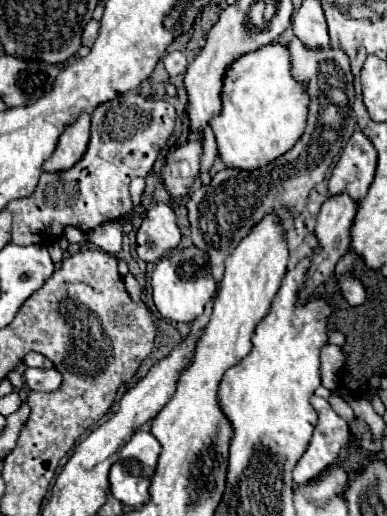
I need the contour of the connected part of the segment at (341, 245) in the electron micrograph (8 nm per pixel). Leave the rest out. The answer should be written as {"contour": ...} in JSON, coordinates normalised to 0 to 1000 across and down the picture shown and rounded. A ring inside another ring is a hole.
{"contour":[[[891,372],[850,380],[835,391],[835,399],[819,415],[819,442],[814,442],[814,453],[829,469],[829,488],[809,492],[809,500],[804,500],[804,519],[793,527],[793,543],[788,543],[788,558],[778,566],[778,581],[804,578],[819,566],[824,550],[835,550],[860,531],[860,519],[866,519],[871,504],[902,484],[902,477],[907,477],[907,438],[912,438],[917,415],[922,415],[922,391]]]}

